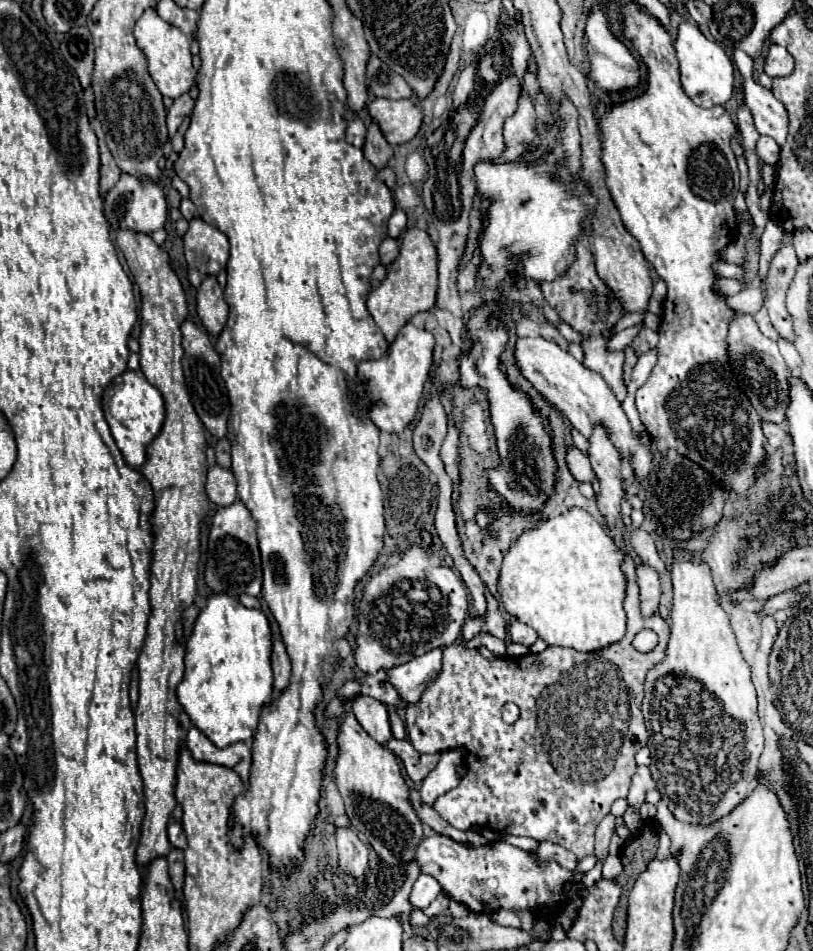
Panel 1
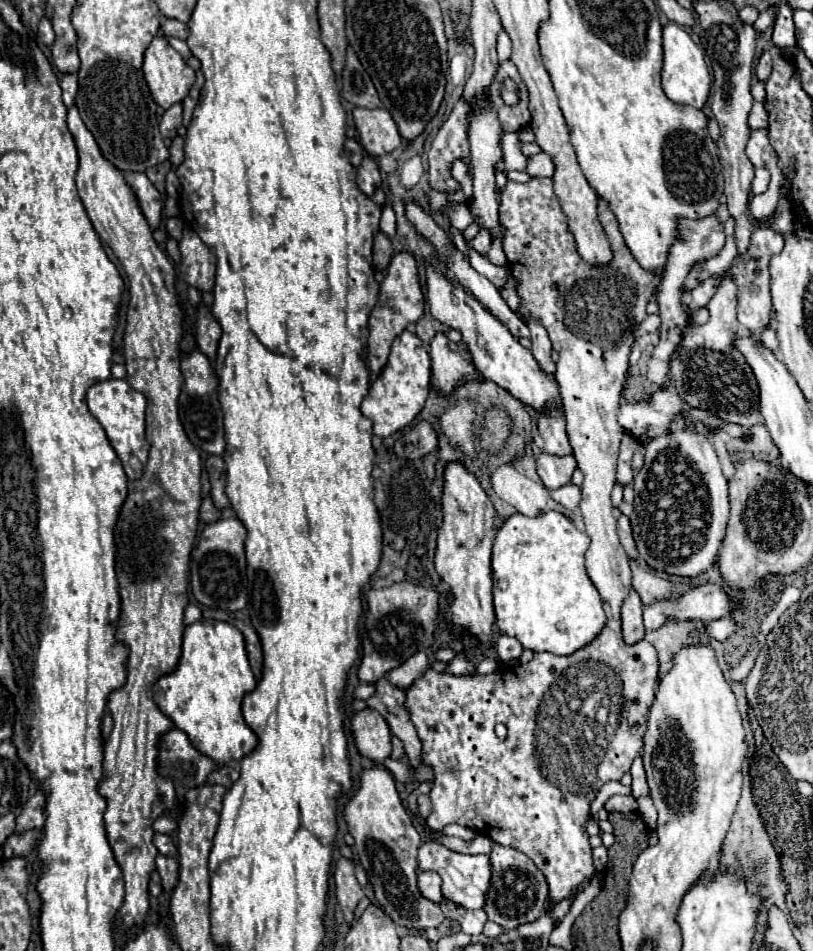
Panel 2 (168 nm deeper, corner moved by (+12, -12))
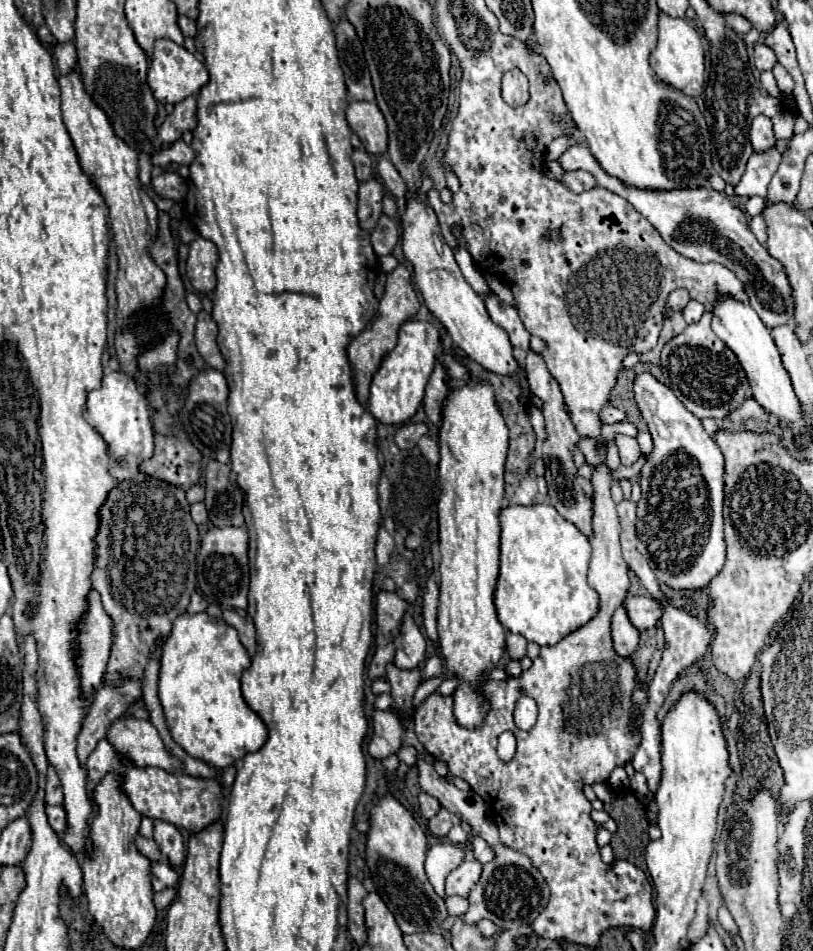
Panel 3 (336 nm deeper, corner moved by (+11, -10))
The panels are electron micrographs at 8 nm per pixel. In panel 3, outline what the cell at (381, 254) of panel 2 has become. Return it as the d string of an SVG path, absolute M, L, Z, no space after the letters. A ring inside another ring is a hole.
M380 216L374 232L370 234L372 238L372 248L378 256L384 256L384 254L390 254L392 248L396 246L398 242L398 224L394 218L388 218L388 216Z

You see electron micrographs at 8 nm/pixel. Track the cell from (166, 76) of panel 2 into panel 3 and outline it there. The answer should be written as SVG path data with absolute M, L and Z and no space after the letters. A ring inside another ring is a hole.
M160 38L154 42L152 66L148 70L148 84L150 84L150 90L154 92L156 100L160 100L164 104L176 104L188 96L198 94L200 88L208 84L208 70L184 46L178 46L176 42L172 42L168 38Z

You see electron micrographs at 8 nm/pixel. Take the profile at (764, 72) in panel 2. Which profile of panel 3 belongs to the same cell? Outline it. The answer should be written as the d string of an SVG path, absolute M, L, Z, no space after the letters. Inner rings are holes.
M758 42L754 46L754 64L758 70L772 70L772 66L776 64L776 54L772 52L772 48Z

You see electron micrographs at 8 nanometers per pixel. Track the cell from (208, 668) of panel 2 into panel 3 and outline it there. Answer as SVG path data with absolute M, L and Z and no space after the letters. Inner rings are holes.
M206 612L184 614L174 620L172 634L168 636L162 652L158 698L166 716L168 730L178 746L182 746L192 758L204 760L212 768L232 766L236 760L242 760L248 752L262 748L268 738L268 728L264 720L246 704L240 692L240 676L250 666L250 656L240 644L236 630L228 626L222 618L212 618Z

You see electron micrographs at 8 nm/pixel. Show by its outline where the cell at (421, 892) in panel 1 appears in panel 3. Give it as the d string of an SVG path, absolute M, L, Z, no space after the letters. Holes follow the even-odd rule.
M470 840L466 844L442 844L440 842L440 844L434 844L428 850L426 874L428 874L432 886L436 888L436 892L442 898L446 898L446 894L444 894L444 880L466 858L468 846L470 846ZM450 854L454 854L454 856L450 856Z

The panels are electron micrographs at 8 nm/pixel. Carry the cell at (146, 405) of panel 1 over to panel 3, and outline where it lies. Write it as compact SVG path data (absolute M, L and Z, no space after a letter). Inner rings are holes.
M106 372L102 378L102 388L88 392L84 418L108 444L110 476L116 478L118 482L132 480L132 476L138 474L140 462L150 458L154 452L148 402L140 394L136 382L130 376L124 376L124 372Z

